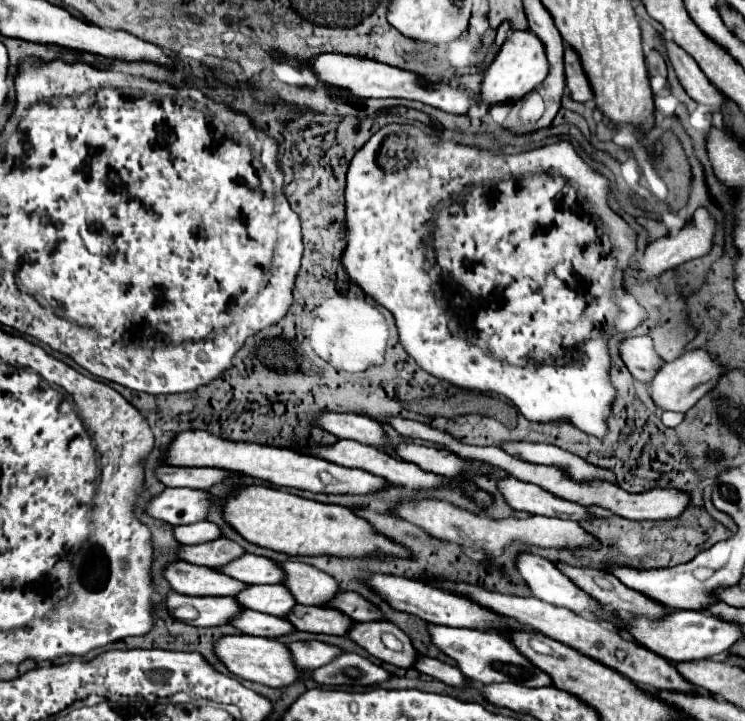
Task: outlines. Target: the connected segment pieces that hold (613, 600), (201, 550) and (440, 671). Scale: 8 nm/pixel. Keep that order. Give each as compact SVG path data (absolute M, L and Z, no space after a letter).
M553 562L553 566L569 576L577 588L593 596L597 602L611 606L615 612L629 612L635 616L649 616L649 618L661 618L667 614L663 604L643 596L641 592L635 592L621 584L615 576L603 572L603 570L593 570L593 568L577 568L567 562Z
M227 538L177 548L177 560L185 560L189 564L207 566L207 568L219 568L219 566L239 558L241 554L245 554L245 550L237 542L227 540Z
M419 656L415 662L413 662L413 668L421 674L427 674L427 676L433 676L435 680L441 680L445 684L451 684L451 686L463 686L465 684L465 676L461 674L459 668L455 666L449 666L437 658L429 658L429 656Z

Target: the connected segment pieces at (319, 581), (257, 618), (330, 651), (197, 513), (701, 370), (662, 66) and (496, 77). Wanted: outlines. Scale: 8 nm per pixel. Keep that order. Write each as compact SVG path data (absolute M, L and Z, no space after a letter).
M285 560L281 562L281 568L285 568L285 580L281 584L285 584L289 592L293 592L293 598L299 604L321 606L339 590L337 582L329 574L309 564Z
M245 610L245 616L237 616L237 620L233 620L231 626L235 626L243 634L265 636L265 638L277 638L277 636L295 632L293 624L289 624L289 620L271 616L271 614L253 612L253 610Z
M293 642L287 646L289 652L293 652L293 664L297 662L297 668L301 668L301 672L311 672L319 666L329 664L335 656L343 654L341 648L337 646L329 646L323 642Z
M165 488L161 494L151 498L145 506L145 512L167 524L193 524L205 520L211 508L211 500L201 490L191 488Z
M691 350L691 352L685 352L681 358L661 366L661 370L657 372L657 376L653 378L653 382L649 386L649 396L659 410L663 410L663 412L671 410L671 412L685 414L689 408L695 406L695 402L705 392L709 392L717 384L721 374L723 374L723 368L713 362L713 358L709 356L707 350Z
M653 50L653 52L647 56L647 62L649 62L649 74L651 74L651 76L655 76L655 74L667 76L667 64L665 64L665 60L663 60L663 56L661 56L659 52Z
M519 30L511 32L511 36L507 36L505 44L501 46L497 58L483 74L479 100L487 108L497 104L513 104L521 100L525 94L529 94L533 88L537 88L547 78L547 74L549 74L549 62L541 40L533 32L519 32Z

